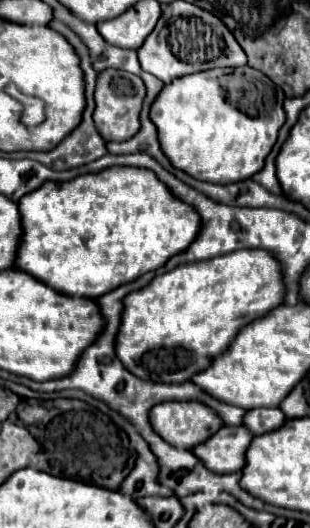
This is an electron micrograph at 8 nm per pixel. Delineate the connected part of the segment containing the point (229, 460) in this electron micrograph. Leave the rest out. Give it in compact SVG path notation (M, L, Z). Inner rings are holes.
M223 427L211 441L197 445L193 451L197 457L203 457L207 467L217 473L237 473L245 467L245 453L251 445L253 433L241 427Z

